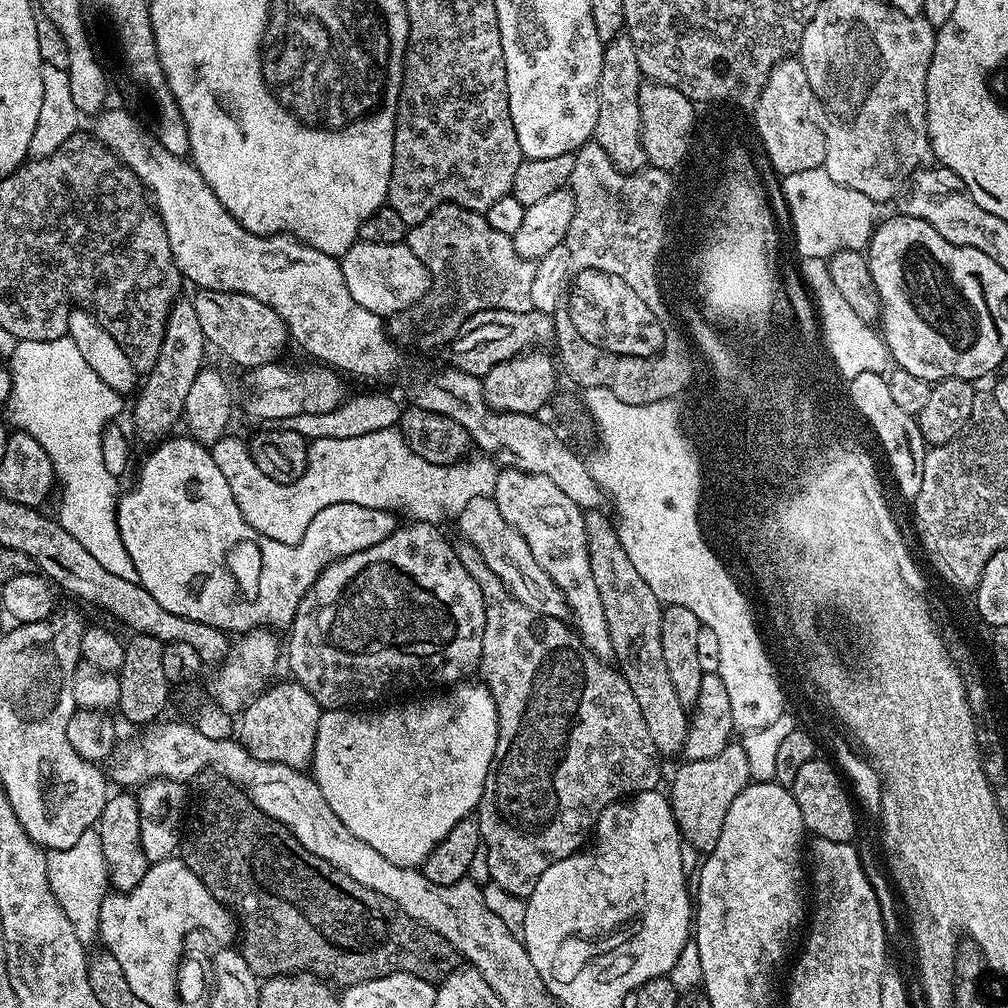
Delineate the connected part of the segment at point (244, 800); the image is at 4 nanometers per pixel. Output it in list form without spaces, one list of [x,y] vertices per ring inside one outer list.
[[[215,774],[209,775],[208,778],[209,780],[204,784],[204,789],[200,792],[200,797],[196,800],[196,805],[193,808],[191,805],[190,819],[187,821],[186,831],[180,841],[178,856],[184,861],[184,865],[190,870],[194,870],[194,874],[198,874],[198,878],[202,878],[206,890],[210,890],[210,894],[214,894],[214,898],[218,898],[218,902],[222,902],[224,907],[238,921],[238,940],[240,936],[238,951],[254,975],[258,978],[267,978],[269,976],[290,976],[298,972],[310,972],[325,982],[331,982],[333,985],[345,989],[352,984],[377,980],[383,976],[398,974],[399,972],[417,976],[423,980],[439,982],[445,980],[458,967],[456,948],[450,946],[450,942],[446,942],[446,938],[442,938],[442,934],[438,934],[414,918],[410,918],[400,907],[393,904],[391,900],[387,900],[382,894],[378,894],[374,890],[366,890],[366,886],[362,886],[362,882],[354,882],[354,878],[342,874],[342,870],[338,870],[330,862],[310,854],[310,850],[302,847],[290,834],[290,830],[286,830],[286,826],[282,826],[282,822],[262,814],[262,810],[258,810],[258,806],[254,806],[252,799],[237,784]]]

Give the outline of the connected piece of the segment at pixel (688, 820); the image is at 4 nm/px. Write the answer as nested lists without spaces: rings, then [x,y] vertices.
[[[740,742],[728,744],[722,754],[714,754],[714,758],[688,760],[673,774],[670,791],[672,813],[683,843],[689,849],[697,848],[700,854],[707,854],[718,846],[722,822],[726,822],[726,810],[730,810],[730,802],[742,794],[751,780],[750,765]]]

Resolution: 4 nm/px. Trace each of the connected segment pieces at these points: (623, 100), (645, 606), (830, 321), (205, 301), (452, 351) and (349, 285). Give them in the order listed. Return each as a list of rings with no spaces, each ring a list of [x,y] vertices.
[[[627,34],[616,36],[604,45],[602,78],[598,78],[598,126],[594,143],[602,146],[620,172],[637,172],[647,164],[646,150],[642,146],[642,110],[638,108],[638,90],[642,73],[638,57],[634,54],[634,42]]]
[[[592,510],[585,515],[586,546],[590,554],[590,574],[594,574],[594,582],[598,586],[598,598],[602,598],[602,610],[606,610],[606,626],[612,643],[612,655],[618,665],[618,671],[624,681],[634,690],[634,698],[638,698],[638,706],[642,710],[642,719],[646,722],[646,730],[650,730],[650,738],[654,738],[654,746],[661,757],[668,758],[677,752],[683,753],[684,743],[688,737],[689,713],[686,706],[674,691],[674,682],[670,682],[670,670],[666,670],[666,662],[662,655],[662,614],[664,608],[660,599],[642,582],[642,574],[634,570],[634,562],[626,554],[626,546],[622,546],[619,531],[604,517],[600,510]]]
[[[804,258],[799,264],[799,275],[814,297],[814,304],[818,309],[818,324],[821,329],[824,327],[824,344],[828,347],[837,370],[844,378],[851,378],[863,372],[887,373],[890,368],[890,357],[883,335],[873,325],[858,318],[858,314],[854,314],[854,310],[847,304],[846,298],[838,294],[838,289],[834,287],[834,278],[830,278],[828,260]]]
[[[200,290],[191,297],[192,305],[202,325],[202,334],[228,360],[233,360],[240,370],[257,368],[281,359],[280,351],[290,344],[288,327],[269,304],[258,302],[237,292],[210,292]]]
[[[482,310],[478,314],[474,314],[465,324],[460,325],[455,341],[447,345],[448,352],[447,363],[471,376],[483,377],[498,362],[509,360],[515,356],[523,356],[529,350],[539,349],[541,346],[548,346],[553,343],[554,337],[557,335],[557,325],[552,325],[553,317],[546,312],[515,312],[514,310]]]
[[[357,242],[350,246],[350,250],[346,250],[344,256],[339,257],[339,262],[342,278],[346,278],[346,290],[350,290],[350,298],[354,298],[358,306],[366,306],[366,310],[382,318],[391,318],[398,312],[407,312],[432,287],[432,279],[428,277],[426,266],[420,261],[418,254],[414,254],[414,250],[408,248],[407,243],[365,244]]]

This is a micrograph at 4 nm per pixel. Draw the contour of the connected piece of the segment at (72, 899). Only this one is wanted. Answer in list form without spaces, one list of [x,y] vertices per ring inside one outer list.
[[[89,830],[70,846],[70,850],[49,851],[47,857],[50,890],[54,890],[58,906],[66,910],[66,918],[70,918],[80,941],[86,946],[95,945],[100,934],[100,906],[110,890],[106,858],[102,858],[102,838]]]

